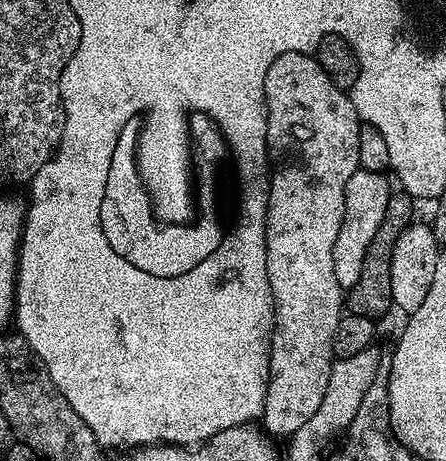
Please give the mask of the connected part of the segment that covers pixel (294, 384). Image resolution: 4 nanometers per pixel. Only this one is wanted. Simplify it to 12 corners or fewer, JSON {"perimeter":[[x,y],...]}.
{"perimeter":[[317,57],[264,80],[274,297],[261,425],[320,408],[360,119]]}

